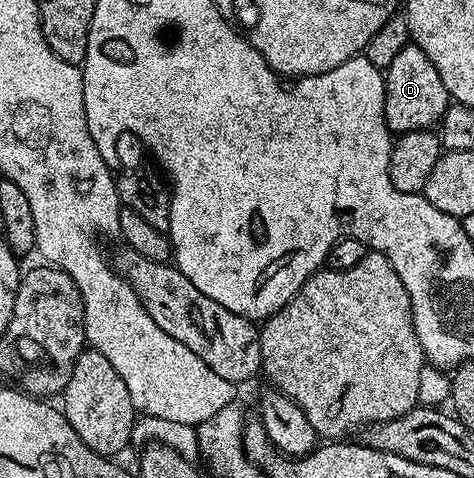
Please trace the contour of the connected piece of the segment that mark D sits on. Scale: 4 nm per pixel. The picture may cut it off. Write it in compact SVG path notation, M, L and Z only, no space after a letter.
M413 43L406 45L404 51L400 51L400 55L396 55L396 59L392 59L392 63L389 69L385 70L384 76L386 79L384 115L391 134L401 135L417 129L430 129L441 122L442 116L446 114L447 105L451 104L451 99L444 83L440 83L440 71L436 71L436 67L432 67L432 59L428 59L428 55L424 51L420 51L418 45Z

